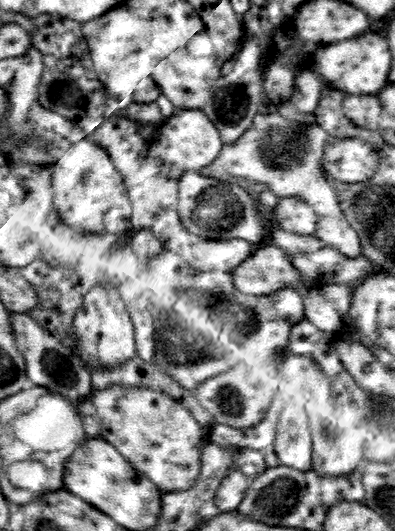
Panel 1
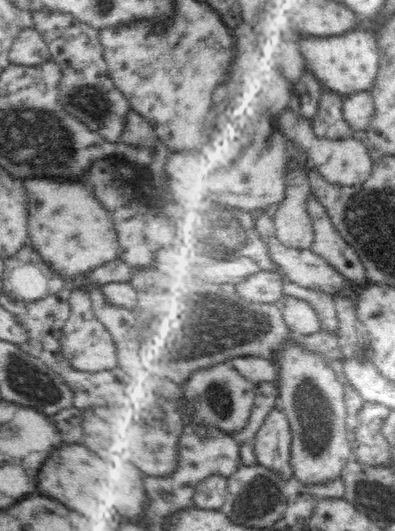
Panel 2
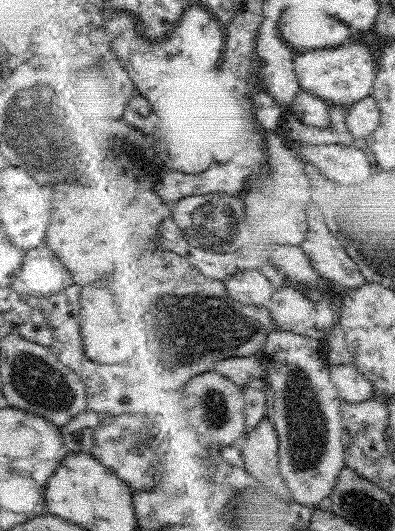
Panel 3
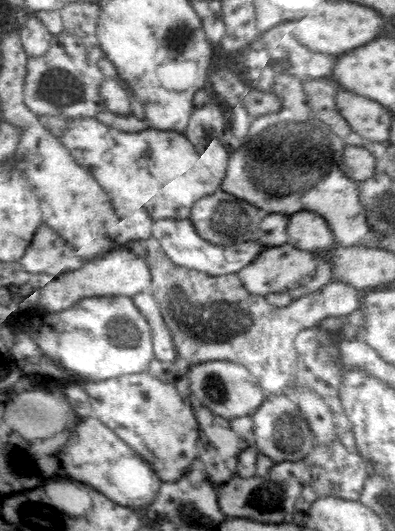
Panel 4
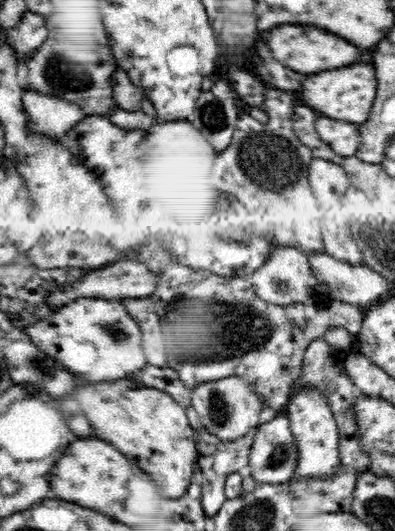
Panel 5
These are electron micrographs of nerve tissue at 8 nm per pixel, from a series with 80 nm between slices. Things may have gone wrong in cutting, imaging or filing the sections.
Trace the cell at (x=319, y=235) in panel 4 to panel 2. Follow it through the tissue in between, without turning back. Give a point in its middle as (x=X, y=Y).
(x=293, y=227)

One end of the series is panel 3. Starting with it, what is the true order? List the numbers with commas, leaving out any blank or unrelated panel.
3, 2, 1, 5, 4

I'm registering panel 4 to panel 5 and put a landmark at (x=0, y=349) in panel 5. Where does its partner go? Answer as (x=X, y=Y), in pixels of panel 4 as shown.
(x=7, y=347)

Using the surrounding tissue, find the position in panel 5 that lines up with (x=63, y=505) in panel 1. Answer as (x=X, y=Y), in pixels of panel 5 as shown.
(x=48, y=513)

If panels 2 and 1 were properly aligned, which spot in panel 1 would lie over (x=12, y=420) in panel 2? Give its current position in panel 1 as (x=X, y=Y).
(x=39, y=408)

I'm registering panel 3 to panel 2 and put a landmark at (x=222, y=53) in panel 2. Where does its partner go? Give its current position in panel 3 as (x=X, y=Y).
(x=214, y=42)

